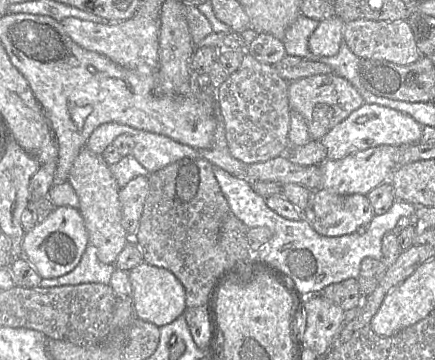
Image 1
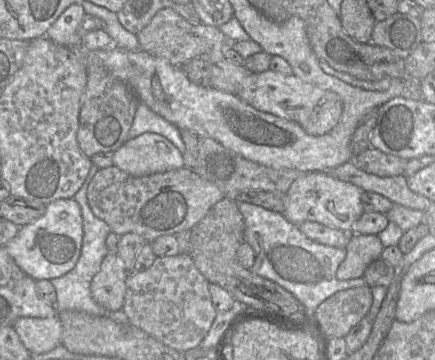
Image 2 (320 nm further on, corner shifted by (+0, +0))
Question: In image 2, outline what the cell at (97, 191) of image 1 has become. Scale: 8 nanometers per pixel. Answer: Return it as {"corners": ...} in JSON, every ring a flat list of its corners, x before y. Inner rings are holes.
{"corners":[[117,250,109,251,90,284,93,300,109,311,121,310,124,304,127,277,128,271,118,257]]}

